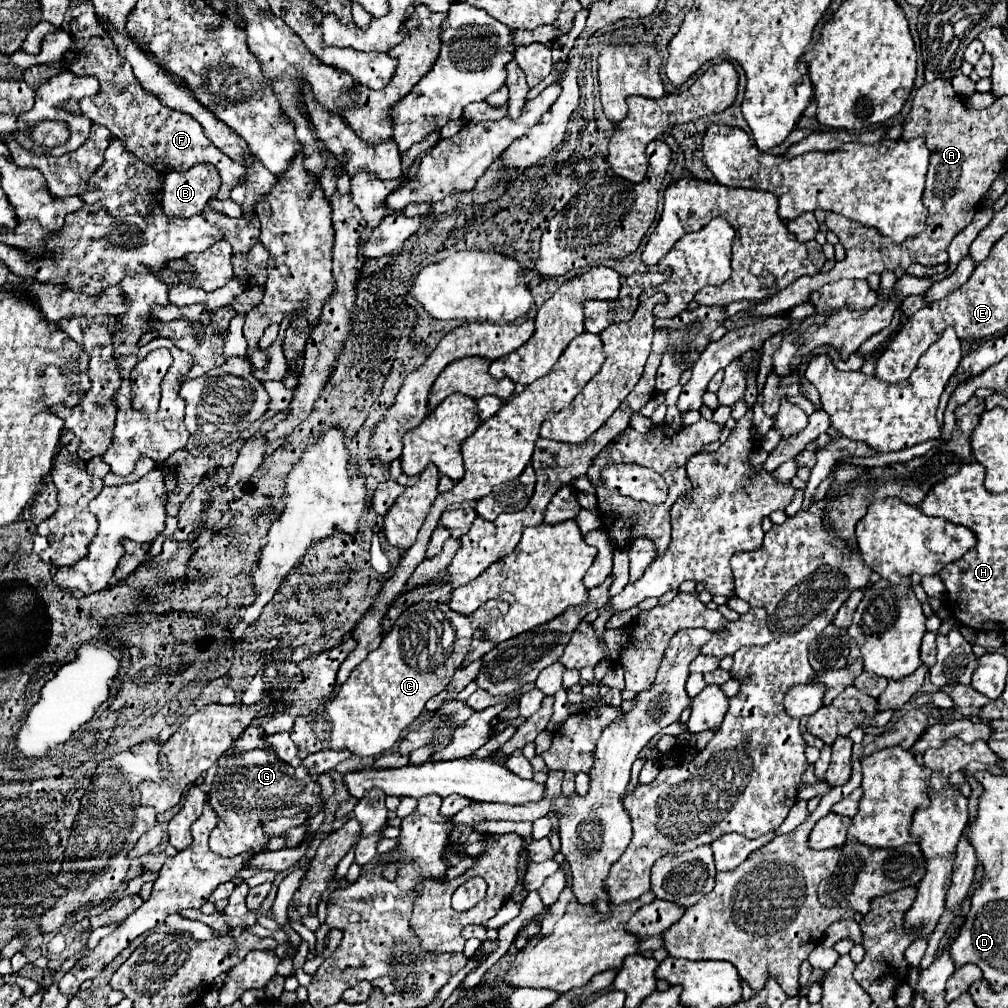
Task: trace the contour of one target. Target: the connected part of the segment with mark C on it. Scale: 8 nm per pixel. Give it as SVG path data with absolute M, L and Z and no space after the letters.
M419 602L409 606L389 634L383 636L381 646L351 672L349 680L339 688L335 700L327 702L323 708L317 708L305 718L297 718L291 740L295 742L299 756L307 756L321 750L349 750L355 756L379 756L385 750L391 750L399 740L399 734L423 712L425 702L435 694L443 692L451 682L455 670L463 664L469 644L473 638L473 616L463 616L451 612L449 604Z

